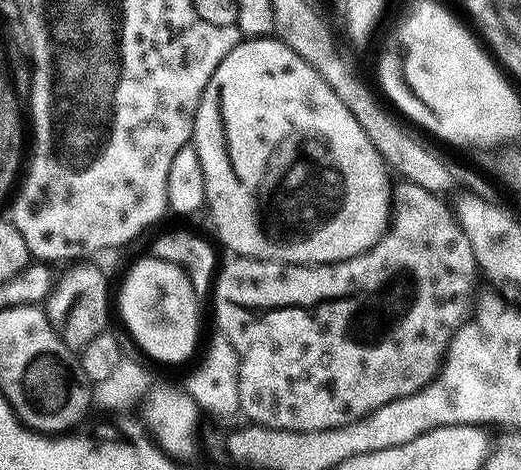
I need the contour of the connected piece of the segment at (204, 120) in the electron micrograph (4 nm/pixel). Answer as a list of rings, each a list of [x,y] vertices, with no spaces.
[[[276,36],[264,38],[245,38],[249,46],[242,42],[237,54],[227,52],[221,70],[215,68],[215,76],[207,80],[207,88],[199,100],[197,115],[193,121],[193,137],[191,145],[197,150],[199,164],[203,168],[205,181],[205,200],[207,211],[213,217],[213,226],[221,237],[221,242],[234,255],[242,258],[262,258],[265,262],[283,262],[286,264],[328,264],[342,262],[348,258],[367,252],[381,239],[391,217],[391,181],[390,171],[375,144],[369,139],[367,132],[361,127],[359,120],[352,115],[339,96],[332,91],[327,80],[320,75]]]

